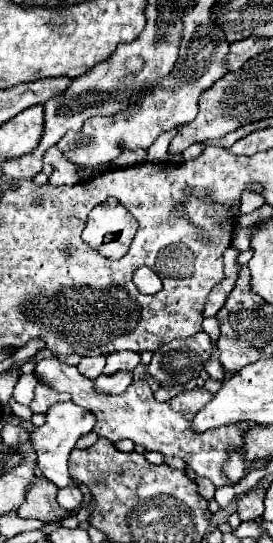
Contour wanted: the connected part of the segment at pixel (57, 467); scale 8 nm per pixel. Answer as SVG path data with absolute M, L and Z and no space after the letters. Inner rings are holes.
M72 401L68 403L54 403L48 411L46 411L46 423L42 427L36 427L30 433L30 443L32 449L36 453L36 463L40 467L40 471L46 475L46 479L50 479L58 489L66 487L72 483L70 475L68 475L68 455L70 451L76 447L76 441L90 433L92 427L96 423L96 417L92 413L88 413L86 409L74 405Z

